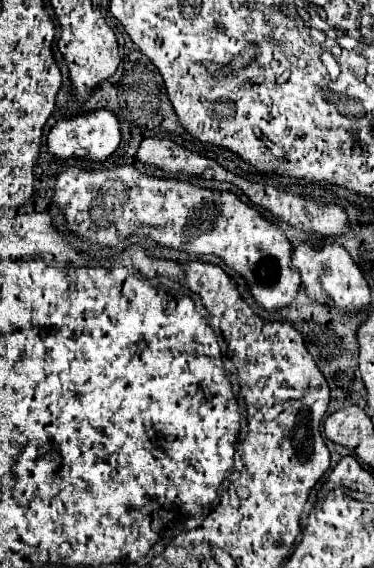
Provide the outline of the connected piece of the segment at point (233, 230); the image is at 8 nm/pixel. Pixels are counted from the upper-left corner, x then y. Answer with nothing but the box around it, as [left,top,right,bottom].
[55,164,301,310]

